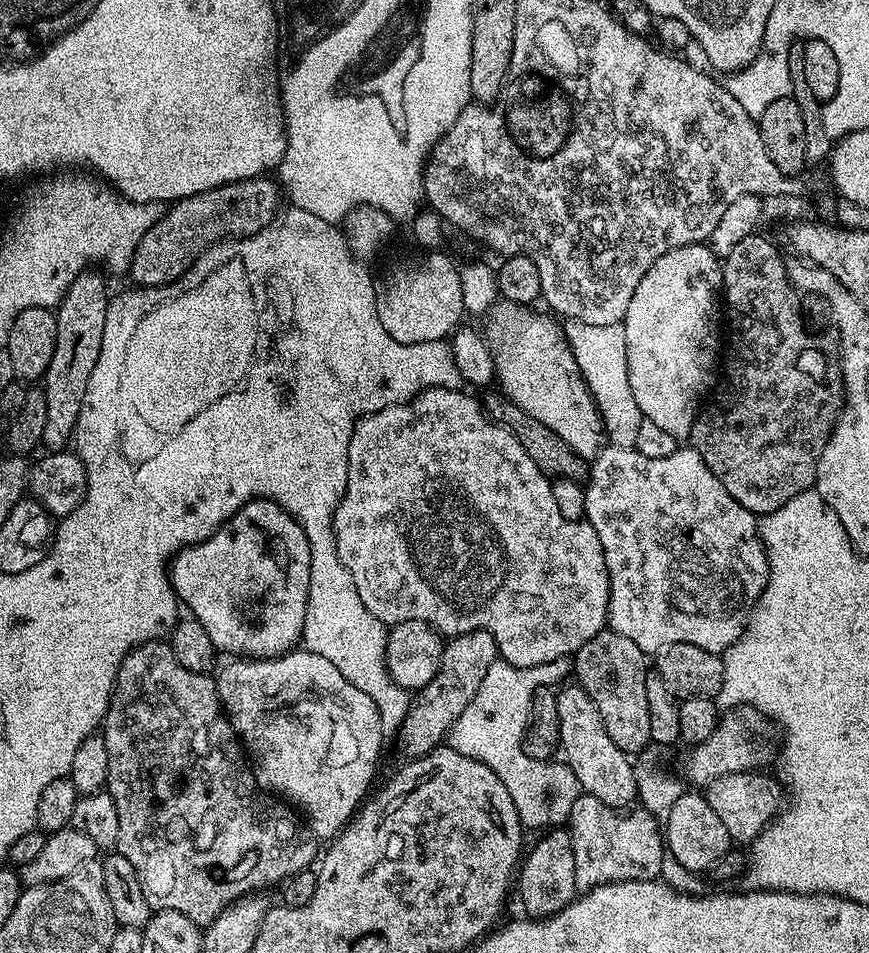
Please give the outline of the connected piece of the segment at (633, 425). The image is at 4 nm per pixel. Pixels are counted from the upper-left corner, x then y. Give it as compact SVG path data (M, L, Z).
M568 320L564 333L570 350L578 362L578 370L584 376L586 386L596 400L596 408L604 423L604 435L611 446L635 448L638 426L642 426L644 415L630 394L630 374L626 364L626 334L620 324L590 326L581 320Z

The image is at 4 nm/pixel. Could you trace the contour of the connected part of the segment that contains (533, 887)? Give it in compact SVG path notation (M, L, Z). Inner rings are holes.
M565 827L548 833L532 850L523 857L517 876L516 891L520 904L532 918L547 918L558 914L571 904L578 889L574 882L574 852L572 839Z

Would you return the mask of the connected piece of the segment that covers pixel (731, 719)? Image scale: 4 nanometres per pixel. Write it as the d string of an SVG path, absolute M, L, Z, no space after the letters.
M739 704L727 709L716 723L714 734L704 744L695 745L688 756L688 776L696 784L707 785L713 780L735 772L763 769L763 764L773 763L772 739L778 736L778 728L764 713L749 704Z

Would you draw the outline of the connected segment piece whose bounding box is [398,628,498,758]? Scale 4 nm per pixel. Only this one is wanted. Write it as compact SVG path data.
M484 628L453 636L444 645L438 674L424 688L415 693L410 710L402 722L398 739L404 758L424 756L430 750L441 747L447 741L456 719L470 706L486 670L498 658L494 638Z

